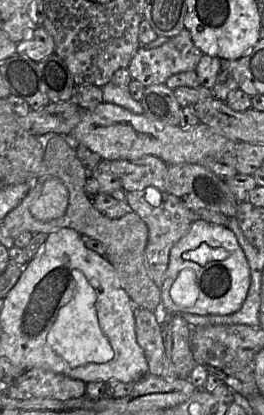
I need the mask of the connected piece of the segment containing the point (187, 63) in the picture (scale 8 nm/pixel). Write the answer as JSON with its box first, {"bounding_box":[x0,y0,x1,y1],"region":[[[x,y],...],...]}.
{"bounding_box":[127,29,202,87],"region":[[[184,29],[157,48],[147,49],[141,46],[127,69],[131,77],[145,87],[165,84],[174,74],[195,71],[202,55],[193,43],[190,32]]]}

